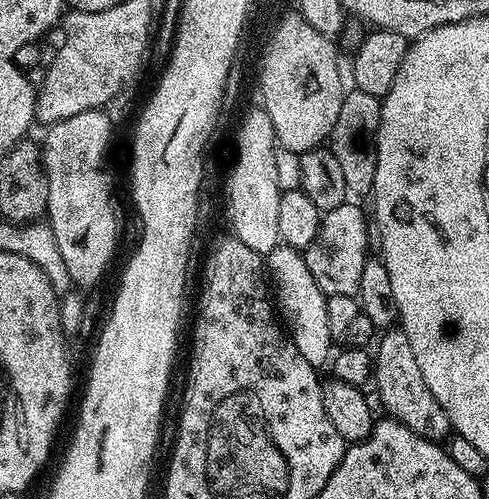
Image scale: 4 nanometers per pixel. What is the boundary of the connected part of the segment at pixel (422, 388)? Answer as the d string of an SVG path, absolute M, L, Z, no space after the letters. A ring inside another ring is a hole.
M401 328L387 329L377 341L376 352L372 358L372 380L376 382L376 392L391 419L402 422L408 429L414 430L419 436L437 442L449 437L452 427L445 410L438 405L438 400L426 385L426 378L418 367L410 340Z

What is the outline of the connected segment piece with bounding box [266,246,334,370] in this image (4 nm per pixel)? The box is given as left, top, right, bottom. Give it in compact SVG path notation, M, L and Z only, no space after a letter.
M277 246L273 252L267 253L266 272L270 277L270 288L274 293L274 304L286 325L287 335L298 346L298 354L310 362L317 370L323 369L333 359L334 337L330 334L330 325L326 319L326 302L328 297L314 282L314 274L304 261L303 251L287 246Z

